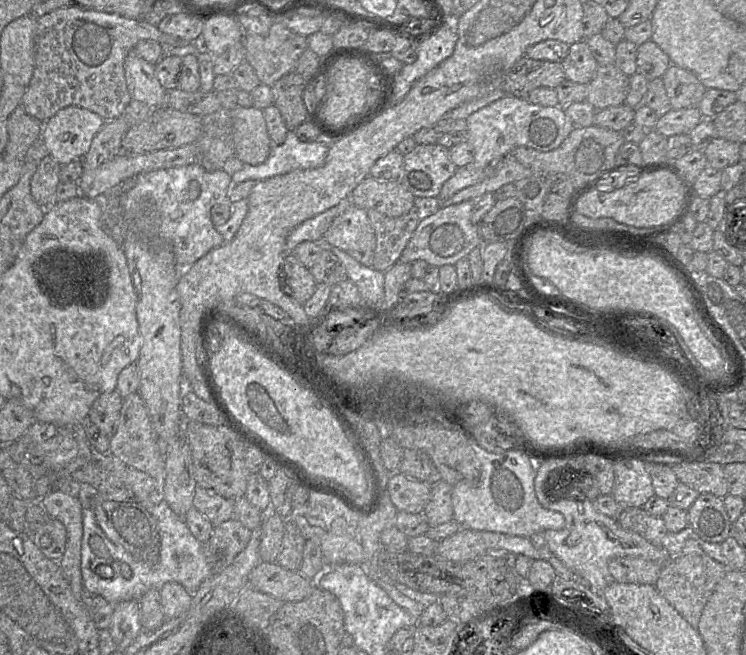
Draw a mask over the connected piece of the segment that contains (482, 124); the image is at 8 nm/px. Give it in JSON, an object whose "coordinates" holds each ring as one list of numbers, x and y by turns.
{"coordinates":[[511,95,492,102,466,119,465,141,474,150,472,165,487,168,509,155,517,147,548,152,558,148,574,128,563,107,544,107]]}

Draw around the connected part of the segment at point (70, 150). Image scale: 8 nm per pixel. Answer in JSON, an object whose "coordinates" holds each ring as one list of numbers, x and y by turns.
{"coordinates":[[68,106,61,109,43,123,41,141,45,146,45,155,51,156,61,166,82,160,104,123,104,119,99,115,82,107]]}

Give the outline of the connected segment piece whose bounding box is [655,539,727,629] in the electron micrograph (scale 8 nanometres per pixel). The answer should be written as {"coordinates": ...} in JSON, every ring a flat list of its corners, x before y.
{"coordinates":[[688,539,681,553,670,557,663,564,655,587,680,615,697,629,704,606,726,571,727,568,708,556,696,540]]}

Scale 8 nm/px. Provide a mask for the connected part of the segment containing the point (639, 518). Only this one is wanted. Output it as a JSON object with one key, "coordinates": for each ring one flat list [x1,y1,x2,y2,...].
{"coordinates":[[642,507,624,509,616,520,623,528,638,533,654,545,661,545,668,532,662,517,648,514]]}

